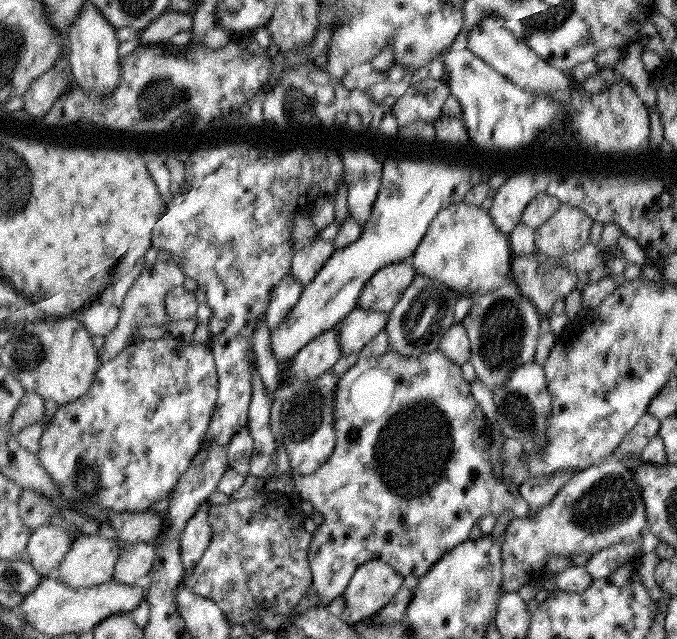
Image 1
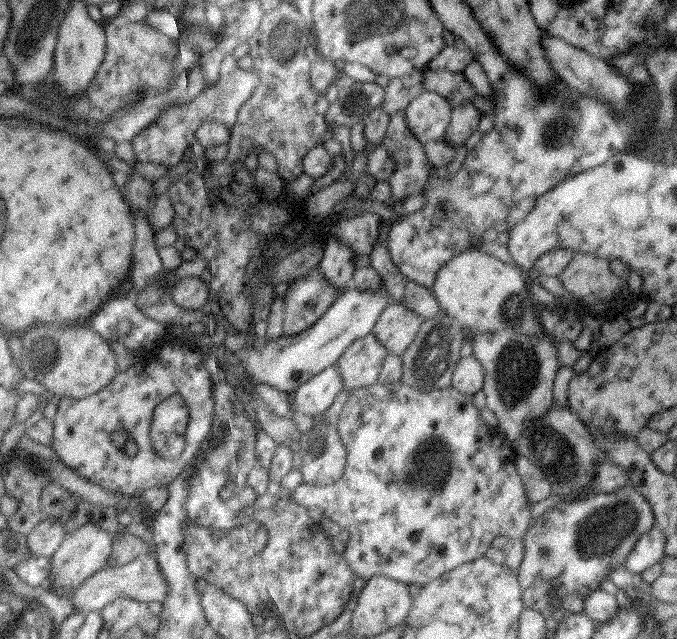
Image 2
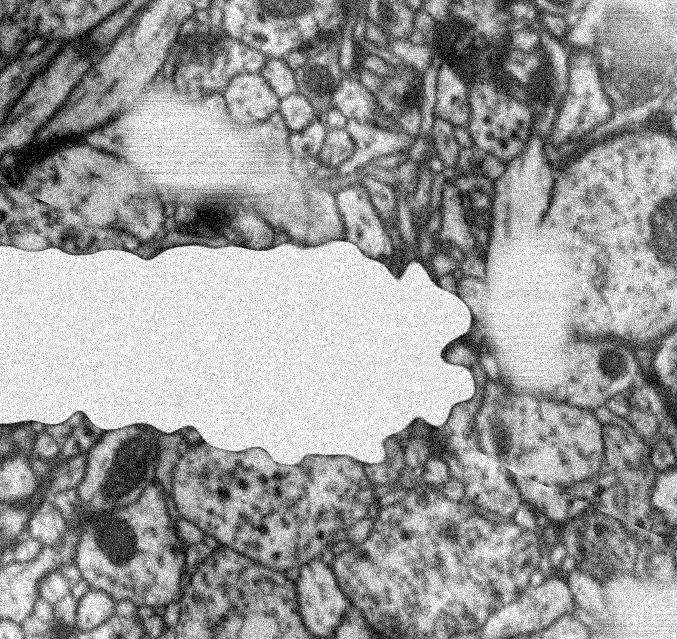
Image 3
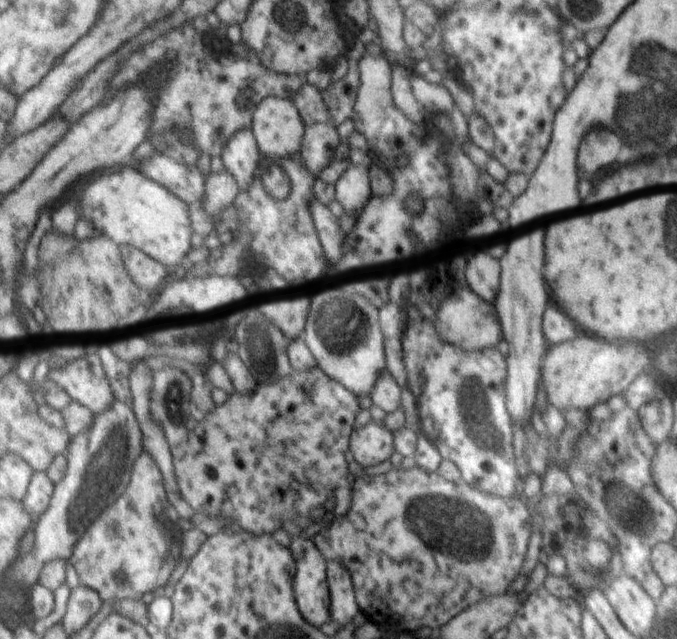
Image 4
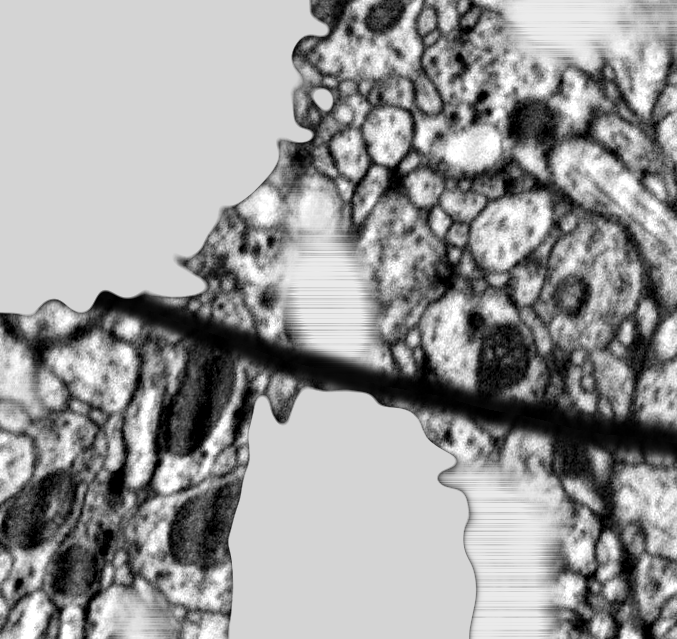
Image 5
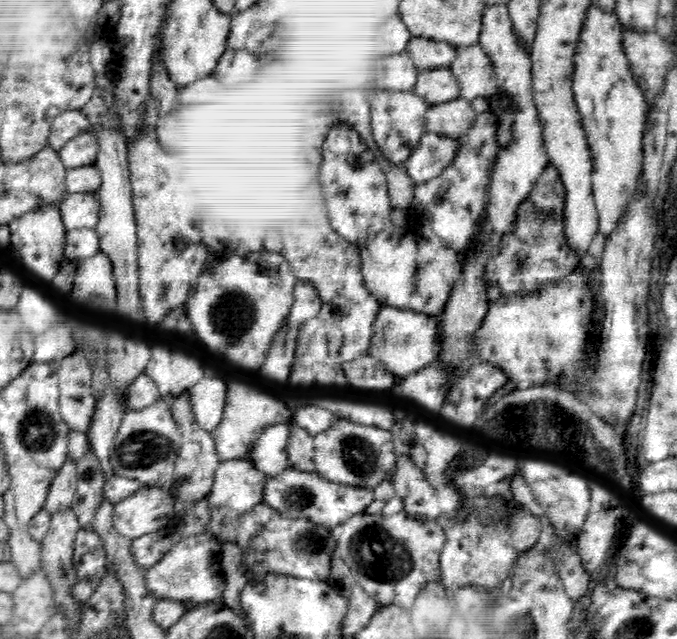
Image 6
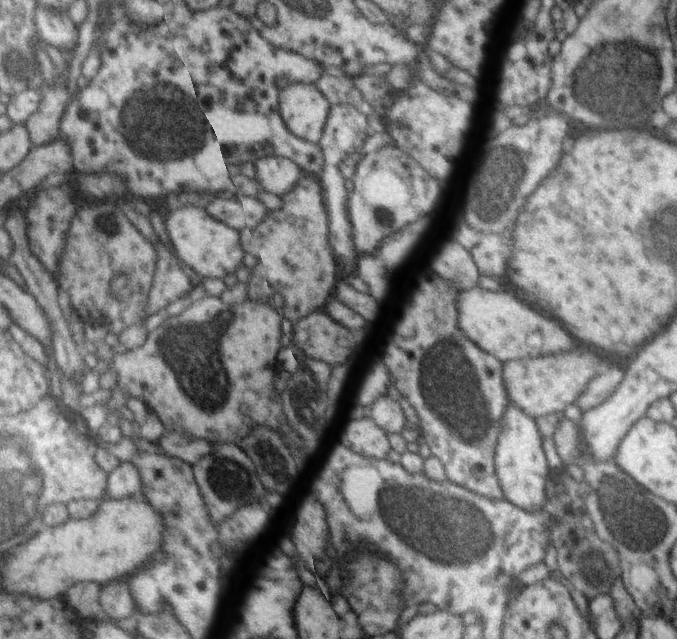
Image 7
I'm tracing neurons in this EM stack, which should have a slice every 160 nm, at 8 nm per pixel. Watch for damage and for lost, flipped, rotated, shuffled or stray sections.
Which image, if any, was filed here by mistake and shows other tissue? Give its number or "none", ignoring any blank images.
6

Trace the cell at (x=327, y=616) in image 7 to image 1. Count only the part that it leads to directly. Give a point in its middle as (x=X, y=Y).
(x=372, y=584)

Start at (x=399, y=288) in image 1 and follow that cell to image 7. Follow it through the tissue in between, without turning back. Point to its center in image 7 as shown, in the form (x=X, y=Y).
(x=321, y=336)

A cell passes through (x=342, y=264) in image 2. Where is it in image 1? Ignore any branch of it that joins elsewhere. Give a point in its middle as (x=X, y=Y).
(x=306, y=262)

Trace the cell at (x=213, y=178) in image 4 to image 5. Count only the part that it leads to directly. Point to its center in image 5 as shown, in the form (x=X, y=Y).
(x=459, y=207)

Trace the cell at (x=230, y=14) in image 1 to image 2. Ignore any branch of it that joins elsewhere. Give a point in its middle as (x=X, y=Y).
(x=242, y=19)

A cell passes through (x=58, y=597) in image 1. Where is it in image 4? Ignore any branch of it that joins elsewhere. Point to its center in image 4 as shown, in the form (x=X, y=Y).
(x=469, y=631)

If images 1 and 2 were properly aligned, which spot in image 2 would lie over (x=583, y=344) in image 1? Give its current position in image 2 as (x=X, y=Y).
(x=605, y=367)

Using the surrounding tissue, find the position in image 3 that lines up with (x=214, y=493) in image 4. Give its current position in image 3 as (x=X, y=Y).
(x=230, y=512)

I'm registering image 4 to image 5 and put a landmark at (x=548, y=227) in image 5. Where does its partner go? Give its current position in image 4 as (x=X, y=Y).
(x=127, y=220)

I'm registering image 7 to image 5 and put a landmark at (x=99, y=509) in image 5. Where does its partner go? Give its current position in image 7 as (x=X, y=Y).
(x=560, y=504)

